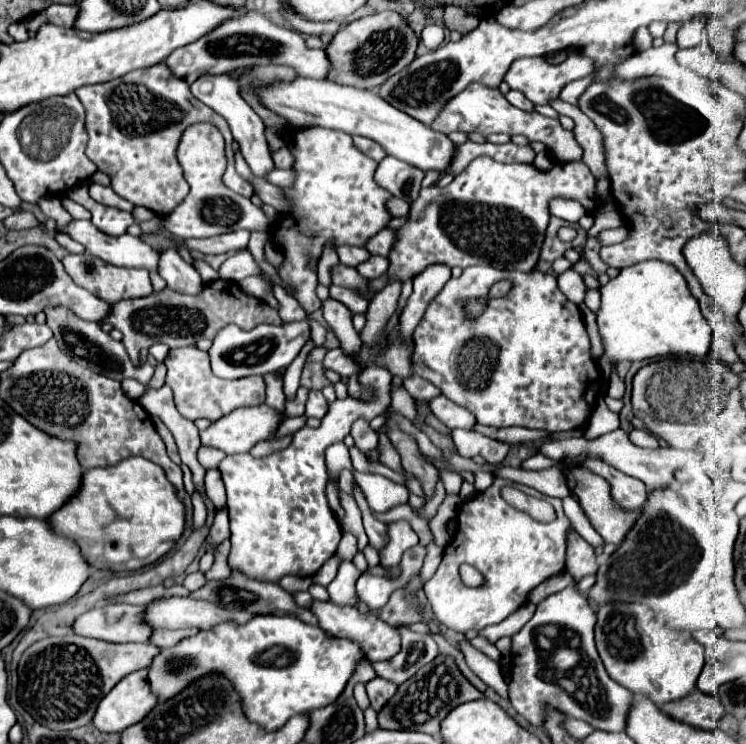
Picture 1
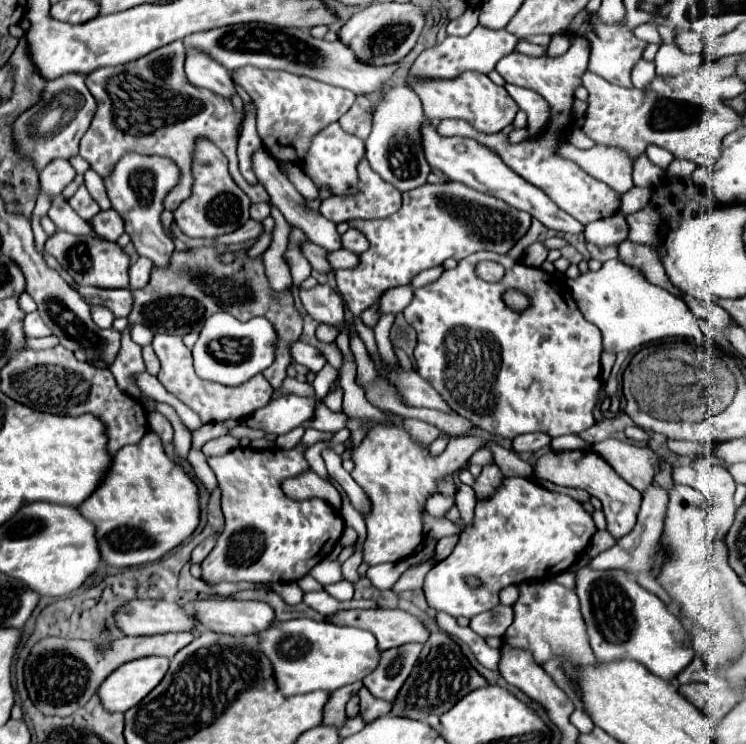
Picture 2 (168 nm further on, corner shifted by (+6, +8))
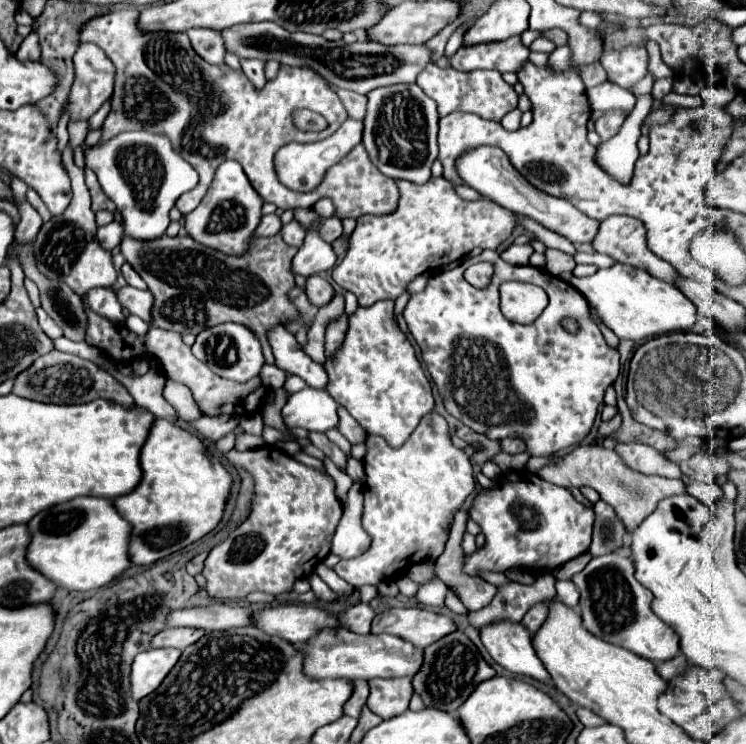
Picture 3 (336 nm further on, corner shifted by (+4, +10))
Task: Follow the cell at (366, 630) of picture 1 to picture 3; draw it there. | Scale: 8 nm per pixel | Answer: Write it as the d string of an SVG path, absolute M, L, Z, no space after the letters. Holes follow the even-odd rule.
M390 608L372 620L374 634L396 634L426 648L456 630L452 618L422 608Z

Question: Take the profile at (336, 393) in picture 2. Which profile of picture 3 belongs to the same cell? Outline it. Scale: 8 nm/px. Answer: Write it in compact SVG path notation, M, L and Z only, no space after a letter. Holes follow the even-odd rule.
M337 427L328 430L325 434L330 438L331 442L334 442L347 455L348 459L351 457L351 444L340 434Z

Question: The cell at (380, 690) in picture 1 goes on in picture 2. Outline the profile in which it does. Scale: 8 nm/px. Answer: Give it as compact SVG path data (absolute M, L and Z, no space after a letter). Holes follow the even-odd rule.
M366 686L360 688L358 696L360 696L360 714L364 716L364 722L372 722L374 718L384 716L384 714L390 712L390 704L382 698L372 696Z

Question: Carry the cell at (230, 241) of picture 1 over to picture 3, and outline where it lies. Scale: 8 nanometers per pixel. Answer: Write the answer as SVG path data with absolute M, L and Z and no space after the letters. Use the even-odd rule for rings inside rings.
M268 214L262 218L258 230L256 230L256 236L272 236L272 234L278 234L282 228L282 222L276 214Z

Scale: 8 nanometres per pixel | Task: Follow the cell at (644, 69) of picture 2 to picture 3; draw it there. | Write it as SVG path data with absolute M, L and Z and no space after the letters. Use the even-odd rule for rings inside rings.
M640 96L636 102L636 108L628 114L620 132L614 138L610 138L606 144L598 146L598 152L596 152L598 164L602 164L602 168L606 168L606 172L610 172L610 176L614 176L622 184L630 182L634 164L640 156L636 142L640 138L640 126L648 116L650 106L652 106L652 98Z

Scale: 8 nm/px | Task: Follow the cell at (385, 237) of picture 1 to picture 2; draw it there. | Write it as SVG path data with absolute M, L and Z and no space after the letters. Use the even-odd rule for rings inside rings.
M348 228L348 232L342 234L342 242L344 242L346 250L352 250L356 254L362 254L370 248L370 242L366 240L366 236L356 228Z

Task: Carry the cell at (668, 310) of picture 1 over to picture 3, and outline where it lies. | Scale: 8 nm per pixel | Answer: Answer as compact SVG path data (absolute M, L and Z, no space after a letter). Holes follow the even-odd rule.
M614 264L612 268L598 270L594 276L574 278L572 282L598 310L604 324L624 340L640 342L666 332L690 330L698 316L694 304L690 304L690 300L686 300L686 296L682 296L682 292L678 292L674 284L654 278L646 270L628 264Z

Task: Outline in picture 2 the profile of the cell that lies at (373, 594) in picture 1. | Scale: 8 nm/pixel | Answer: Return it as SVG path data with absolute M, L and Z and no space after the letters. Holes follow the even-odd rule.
M354 552L354 554L342 564L342 574L344 574L344 578L346 578L348 582L352 582L352 584L360 580L360 574L358 574L360 562L362 562L362 554L360 554L360 552Z

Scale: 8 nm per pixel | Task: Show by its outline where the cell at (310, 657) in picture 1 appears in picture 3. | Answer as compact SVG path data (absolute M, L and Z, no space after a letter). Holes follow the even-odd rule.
M322 630L300 648L306 656L304 672L312 678L412 678L424 662L424 654L412 642L390 634L358 636L352 630Z

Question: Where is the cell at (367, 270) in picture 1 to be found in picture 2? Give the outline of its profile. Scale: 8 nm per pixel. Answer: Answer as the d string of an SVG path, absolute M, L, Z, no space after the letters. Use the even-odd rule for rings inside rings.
M336 250L336 252L330 252L330 262L332 262L332 268L338 270L338 268L356 268L360 264L360 256L350 252L350 250Z

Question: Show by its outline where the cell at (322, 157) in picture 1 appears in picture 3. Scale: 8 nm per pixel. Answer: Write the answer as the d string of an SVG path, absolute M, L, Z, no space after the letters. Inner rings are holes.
M346 118L346 122L334 132L334 136L322 140L322 142L312 142L308 144L289 143L278 150L274 156L274 168L282 184L286 187L299 191L310 192L315 189L324 178L326 170L334 166L354 144L362 142L362 122L354 118Z

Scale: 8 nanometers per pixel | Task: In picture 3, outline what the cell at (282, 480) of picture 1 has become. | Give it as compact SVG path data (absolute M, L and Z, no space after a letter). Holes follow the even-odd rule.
M262 446L246 452L230 450L226 458L236 468L246 468L254 476L254 500L248 520L242 522L240 528L236 528L222 544L210 550L202 572L208 580L206 592L214 600L246 600L246 596L256 590L274 596L290 592L294 582L308 578L316 564L322 562L330 552L330 536L334 534L338 518L342 516L342 502L336 496L336 484L326 472L304 466L274 446Z

